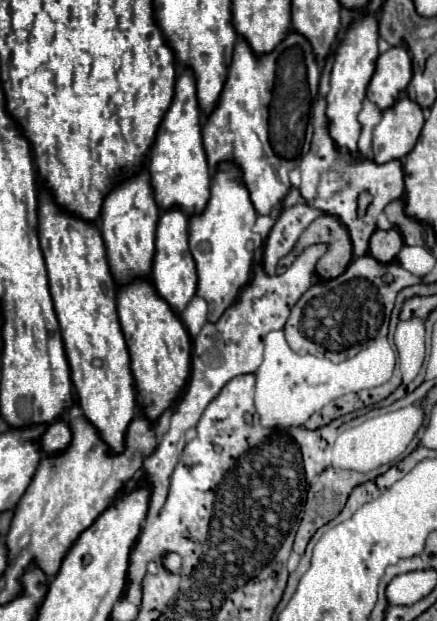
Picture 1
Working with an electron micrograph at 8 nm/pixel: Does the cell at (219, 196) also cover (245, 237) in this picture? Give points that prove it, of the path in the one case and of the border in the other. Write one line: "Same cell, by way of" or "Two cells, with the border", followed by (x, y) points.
Same cell, by way of (229, 218)

